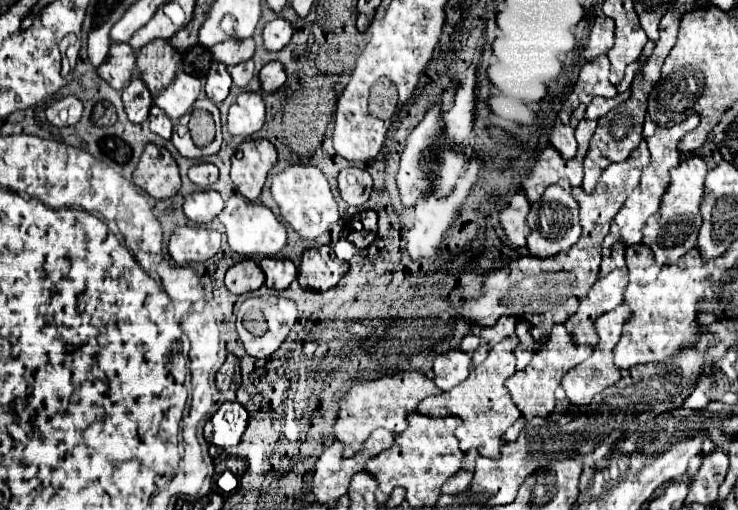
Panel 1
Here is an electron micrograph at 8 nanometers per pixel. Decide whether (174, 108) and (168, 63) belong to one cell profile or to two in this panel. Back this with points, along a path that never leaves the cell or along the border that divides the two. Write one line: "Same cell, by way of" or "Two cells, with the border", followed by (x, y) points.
Two cells, with the border (155, 98), (159, 95), (159, 92), (170, 86), (177, 72), (182, 69)

